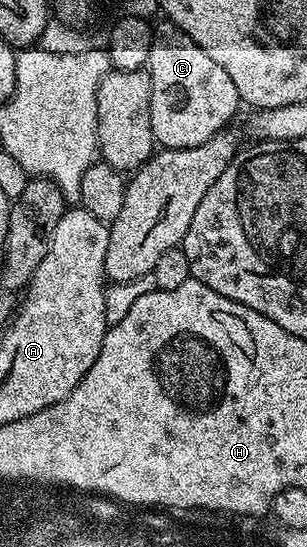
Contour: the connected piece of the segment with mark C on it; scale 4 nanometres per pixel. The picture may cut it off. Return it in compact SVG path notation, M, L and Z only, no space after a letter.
M168 19L156 22L147 68L151 75L151 131L161 149L190 149L207 143L228 126L225 124L236 115L237 105L242 104L227 71Z

